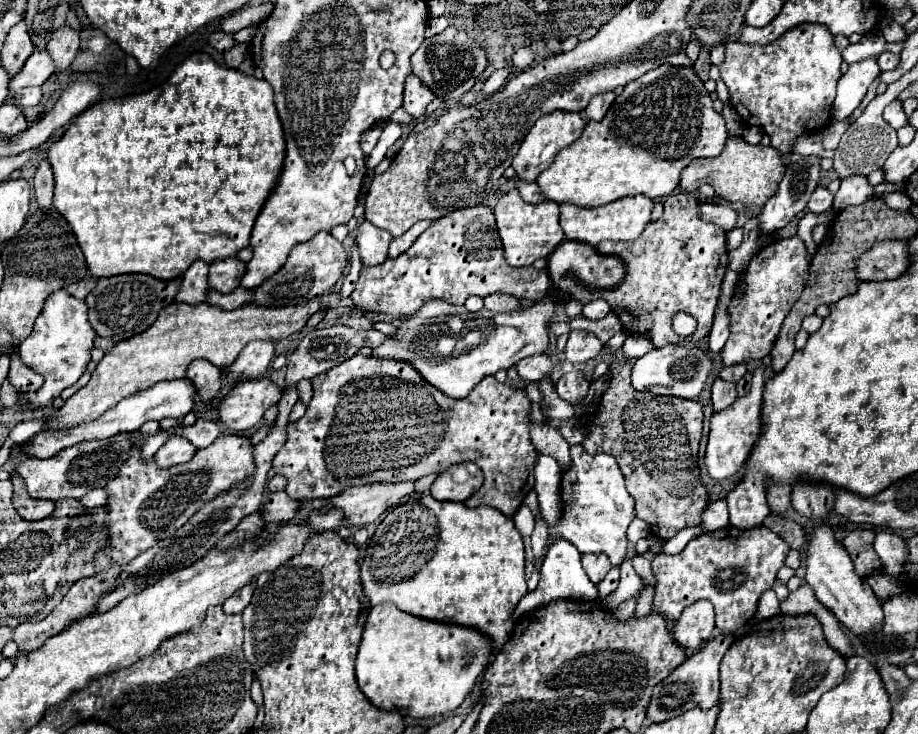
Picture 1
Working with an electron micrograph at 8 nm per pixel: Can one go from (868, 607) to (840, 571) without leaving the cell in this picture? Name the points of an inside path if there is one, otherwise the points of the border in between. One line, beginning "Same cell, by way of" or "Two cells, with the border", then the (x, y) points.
Same cell, by way of (854, 590)

